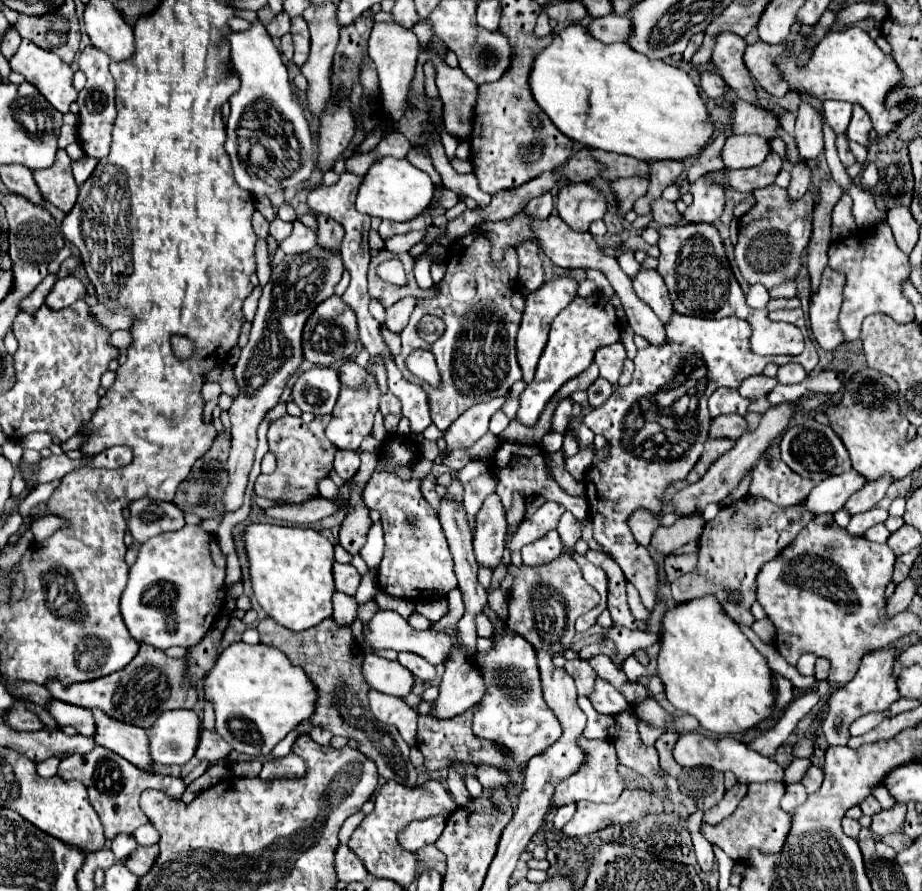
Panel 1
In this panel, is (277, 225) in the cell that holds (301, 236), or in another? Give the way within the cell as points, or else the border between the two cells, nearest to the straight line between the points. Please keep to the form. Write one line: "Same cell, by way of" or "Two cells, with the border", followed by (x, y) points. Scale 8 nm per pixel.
Two cells, with the border (279, 246), (281, 245), (281, 242), (284, 241), (284, 239), (286, 239), (286, 237), (289, 237), (292, 234), (293, 223)

